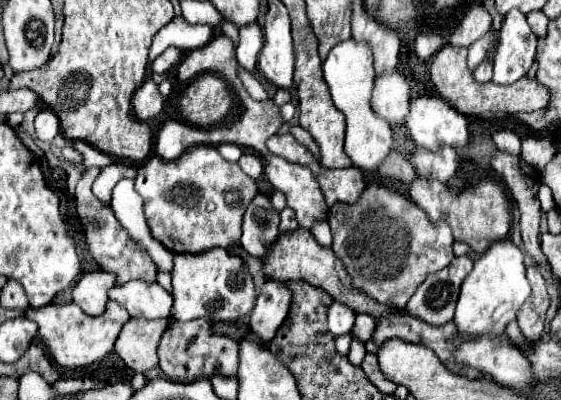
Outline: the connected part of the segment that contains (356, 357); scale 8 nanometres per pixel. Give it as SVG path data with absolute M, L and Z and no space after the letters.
M352 335L352 343L350 343L350 353L348 353L348 361L352 363L352 365L360 365L362 363L362 359L364 359L364 355L366 355L366 349L364 349L364 343L358 339L358 337L354 337Z

